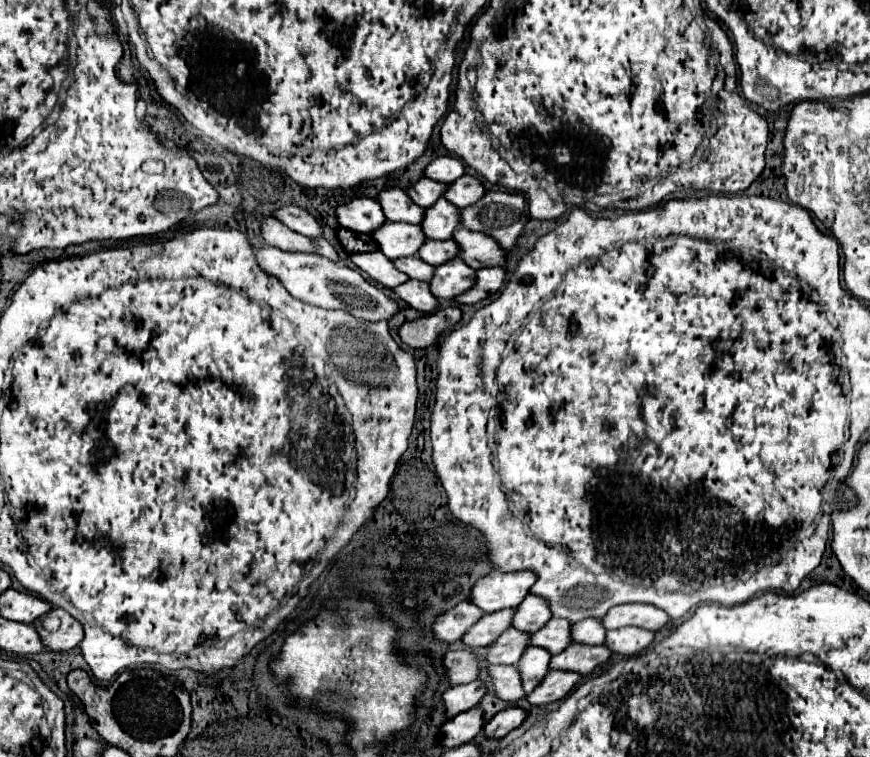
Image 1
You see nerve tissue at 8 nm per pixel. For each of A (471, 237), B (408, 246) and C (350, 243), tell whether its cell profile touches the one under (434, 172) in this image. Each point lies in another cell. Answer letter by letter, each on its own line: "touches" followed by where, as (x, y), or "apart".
A: apart
B: apart
C: apart

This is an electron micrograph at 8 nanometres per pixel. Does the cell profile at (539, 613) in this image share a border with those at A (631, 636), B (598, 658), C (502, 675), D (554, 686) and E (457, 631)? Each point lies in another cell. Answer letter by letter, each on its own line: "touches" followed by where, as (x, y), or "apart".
A: apart
B: apart
C: apart
D: apart
E: apart

